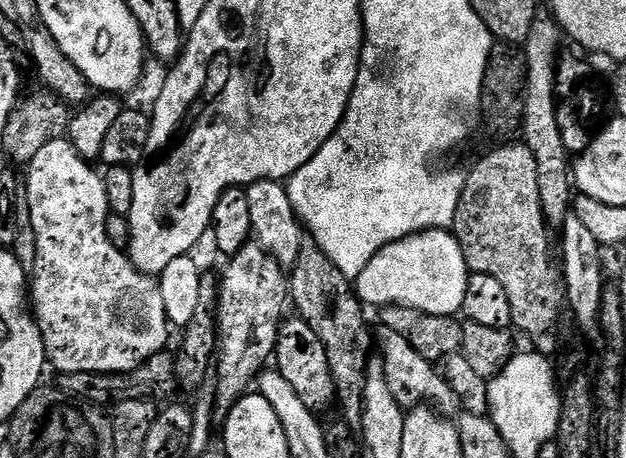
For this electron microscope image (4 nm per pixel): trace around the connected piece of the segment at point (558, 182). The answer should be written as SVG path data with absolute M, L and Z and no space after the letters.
M553 19L535 20L524 45L526 90L520 129L521 139L528 150L532 150L532 158L536 158L536 183L540 190L540 202L546 223L554 230L561 229L566 216L572 212L572 160L564 146L564 138L560 138L556 103L556 81L560 64L558 43L561 40L564 40L563 33Z

